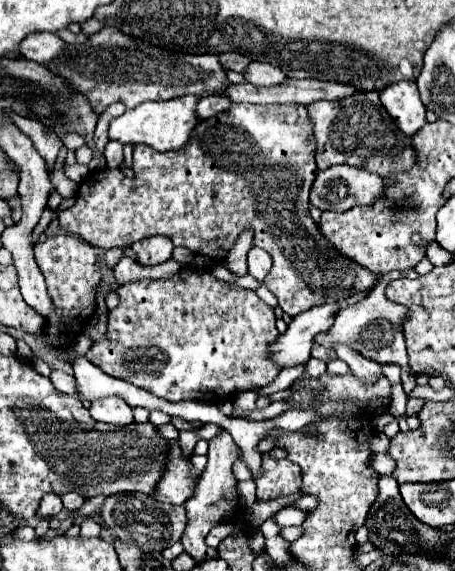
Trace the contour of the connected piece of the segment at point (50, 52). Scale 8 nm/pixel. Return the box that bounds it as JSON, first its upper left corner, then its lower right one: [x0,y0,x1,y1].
[21,32,67,64]

